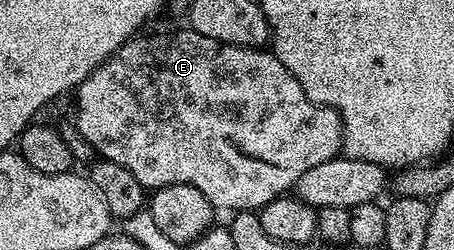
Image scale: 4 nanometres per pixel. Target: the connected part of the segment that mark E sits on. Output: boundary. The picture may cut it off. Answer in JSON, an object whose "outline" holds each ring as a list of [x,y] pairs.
{"outline":[[[193,30],[186,32],[158,32],[155,36],[139,34],[128,41],[116,54],[112,54],[97,68],[84,78],[84,82],[76,89],[78,96],[78,120],[76,127],[94,147],[95,153],[103,160],[119,163],[139,179],[146,190],[163,188],[169,184],[187,184],[196,186],[212,202],[215,209],[230,208],[239,212],[249,212],[263,208],[278,196],[285,196],[297,185],[300,177],[312,170],[312,166],[320,166],[320,162],[335,159],[342,152],[342,119],[335,108],[312,102],[308,94],[296,82],[296,78],[280,62],[273,51],[262,48],[245,48],[234,44],[225,44],[216,38],[204,38],[204,34]]]}

